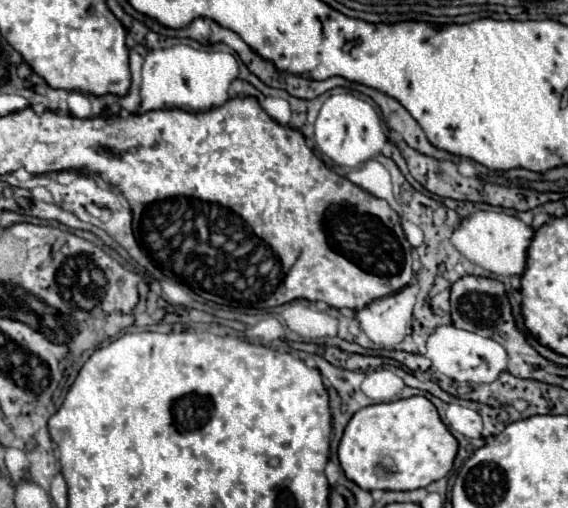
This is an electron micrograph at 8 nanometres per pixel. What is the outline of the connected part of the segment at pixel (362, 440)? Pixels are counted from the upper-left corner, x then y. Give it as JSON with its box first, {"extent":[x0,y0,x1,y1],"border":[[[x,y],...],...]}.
{"extent":[338,397,458,491],"border":[[[408,397],[354,413],[340,439],[338,459],[344,475],[366,491],[412,491],[446,477],[456,451],[458,441],[444,427],[436,407],[426,397]]]}

